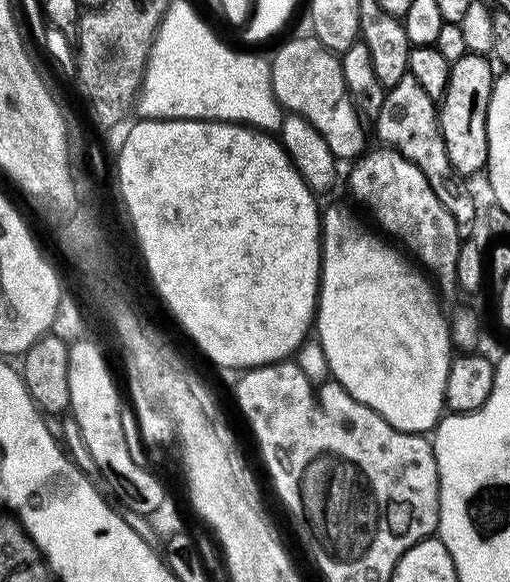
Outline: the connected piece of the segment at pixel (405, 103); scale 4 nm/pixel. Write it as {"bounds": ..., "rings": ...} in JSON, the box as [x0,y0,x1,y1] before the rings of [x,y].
{"bounds":[373,72,474,227],"rings":[[[410,72],[396,83],[396,87],[386,90],[386,98],[380,107],[380,111],[373,118],[374,129],[383,146],[395,149],[404,159],[416,163],[420,171],[424,171],[424,179],[432,183],[432,191],[436,191],[436,199],[448,207],[452,219],[460,227],[466,227],[474,221],[474,201],[470,198],[468,190],[462,186],[463,178],[452,167],[448,159],[448,147],[444,147],[444,135],[440,131],[438,122],[438,105],[420,87],[420,82]]]}

